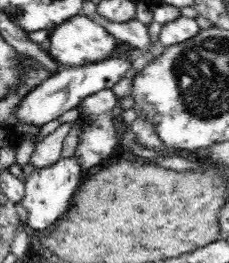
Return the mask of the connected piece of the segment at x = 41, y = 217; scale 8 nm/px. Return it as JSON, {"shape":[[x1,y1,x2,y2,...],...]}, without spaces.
{"shape":[[77,151,71,158,61,157,59,161,50,167,38,169,27,181,24,181,25,195,23,207,28,212,28,224,35,229,45,229,62,217,71,206,71,197,77,191,77,185,81,183,83,168,79,164]]}

